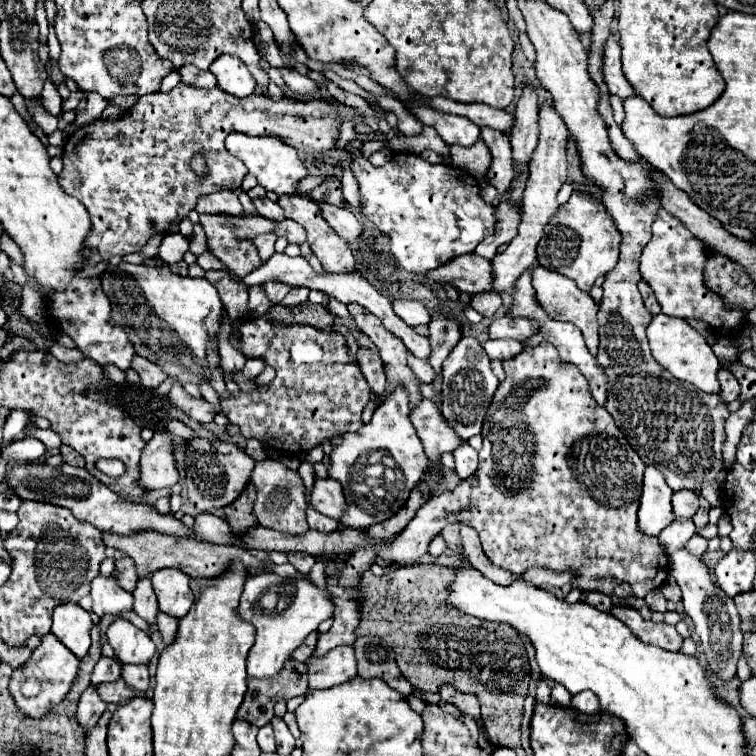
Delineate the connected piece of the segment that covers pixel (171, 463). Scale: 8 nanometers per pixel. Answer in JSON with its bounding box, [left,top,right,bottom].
[141,430,179,490]

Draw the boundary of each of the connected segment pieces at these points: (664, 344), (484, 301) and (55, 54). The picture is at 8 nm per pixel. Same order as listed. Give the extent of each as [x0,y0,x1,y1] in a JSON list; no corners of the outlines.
[[647,314,719,394],[471,292,501,318],[48,25,61,60]]

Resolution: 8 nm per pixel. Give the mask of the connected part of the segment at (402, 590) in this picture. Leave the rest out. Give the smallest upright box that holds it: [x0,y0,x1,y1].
[361,564,531,746]

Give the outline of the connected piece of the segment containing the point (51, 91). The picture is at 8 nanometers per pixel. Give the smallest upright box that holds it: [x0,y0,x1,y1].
[42,64,62,116]

